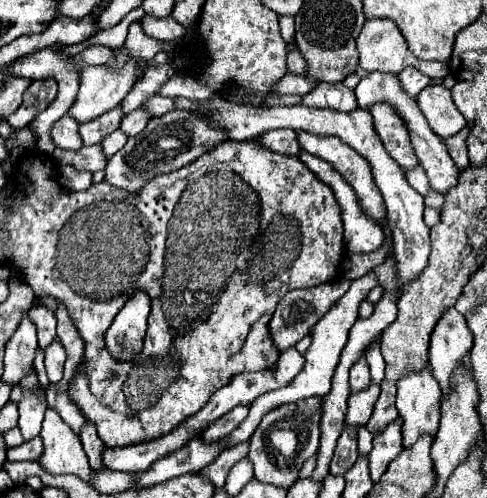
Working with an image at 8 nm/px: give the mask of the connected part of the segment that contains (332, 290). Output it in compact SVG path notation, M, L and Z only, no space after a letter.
M337 278L333 282L327 282L327 284L319 284L319 286L313 286L313 288L297 288L297 290L291 290L287 292L273 316L271 316L271 322L269 322L269 334L273 338L273 344L277 346L277 350L287 350L291 346L295 346L303 336L309 334L309 328L325 314L329 312L329 308L347 292L349 288L349 282L343 280L343 278Z

